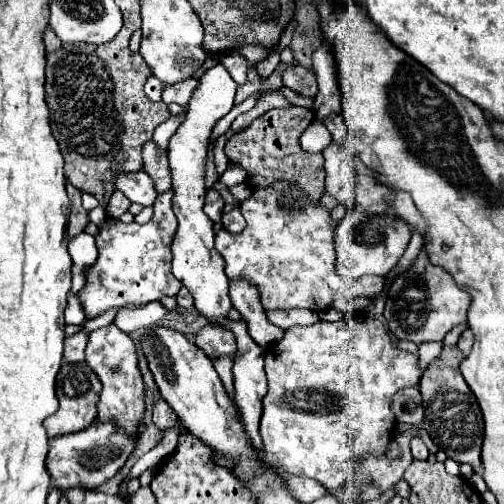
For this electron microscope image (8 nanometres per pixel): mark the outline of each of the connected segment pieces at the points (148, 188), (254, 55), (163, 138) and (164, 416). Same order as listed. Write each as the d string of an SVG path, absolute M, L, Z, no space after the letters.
M145 171L131 173L131 175L119 173L117 179L115 179L115 187L119 191L123 191L133 203L139 203L143 207L151 207L155 203L155 199L157 199L155 183Z
M243 45L239 49L239 55L245 57L249 61L249 65L251 65L251 63L257 63L257 61L265 59L269 55L269 49L263 49L263 47L257 47L257 45Z
M185 111L179 113L179 115L169 115L169 119L165 119L165 121L155 129L153 141L159 143L159 147L167 149L167 143L169 143L169 139L171 139L171 135L175 135L175 131L177 131L177 127L183 123L183 119L185 119Z
M155 399L155 401L153 401L153 423L155 423L161 431L165 431L167 427L175 425L175 421L177 421L175 411L173 411L163 399Z

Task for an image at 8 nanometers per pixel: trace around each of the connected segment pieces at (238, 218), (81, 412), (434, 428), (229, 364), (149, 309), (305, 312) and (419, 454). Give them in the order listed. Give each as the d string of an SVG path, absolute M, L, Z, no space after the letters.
M231 209L231 211L223 213L221 221L223 221L223 227L225 227L229 233L241 233L243 227L245 227L245 219L243 219L243 215L241 215L239 209Z
M63 363L57 373L55 389L57 389L57 399L59 399L59 409L51 417L45 419L47 435L59 437L59 435L87 429L97 417L97 401L99 401L99 391L101 391L101 381L91 371L91 367L87 363Z
M443 347L441 355L431 361L423 373L419 387L423 395L423 429L433 439L433 443L447 453L449 459L457 463L469 463L477 473L483 471L481 465L481 441L483 441L483 415L465 379L459 375L459 363L463 353L457 347Z
M235 353L221 355L221 357L215 357L213 359L215 371L219 373L219 379L221 379L225 391L229 393L231 399L233 399L233 393L235 393L235 389L233 389L233 371L231 371L233 369L233 361L235 361Z
M147 303L139 309L119 309L113 323L121 329L121 331L137 331L137 329L151 329L155 325L159 325L159 321L167 315L167 309L159 303Z
M265 309L265 315L267 315L269 323L273 323L277 327L283 327L285 331L289 327L295 327L295 325L311 325L311 323L319 321L317 313L309 311L309 309L289 309L289 311Z
M419 437L411 439L411 453L413 453L415 459L423 459L423 461L429 457L429 451L427 451L425 443L423 443Z

